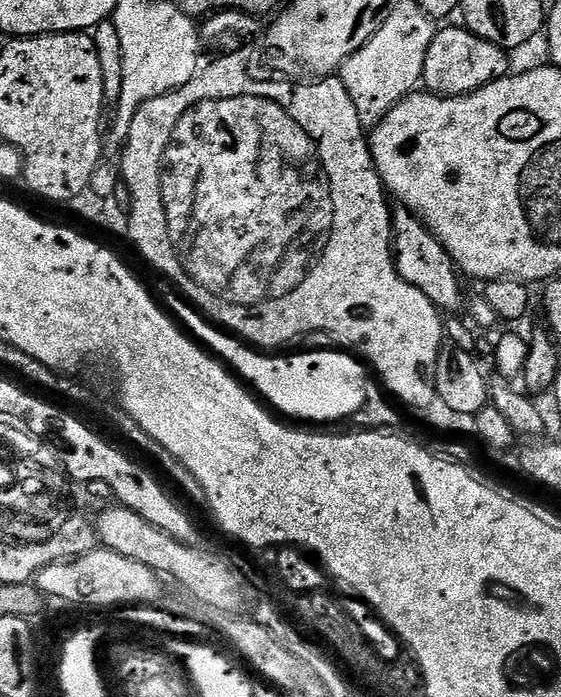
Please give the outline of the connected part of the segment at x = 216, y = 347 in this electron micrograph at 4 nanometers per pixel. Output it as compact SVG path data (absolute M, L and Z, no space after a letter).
M212 331L216 332L206 333L203 343L221 361L231 365L253 389L264 388L280 408L296 412L298 422L303 416L344 416L344 412L352 412L352 408L360 404L360 396L364 396L364 388L360 388L360 372L365 365L347 351L296 352L293 356L276 356L280 354L265 354L223 331Z

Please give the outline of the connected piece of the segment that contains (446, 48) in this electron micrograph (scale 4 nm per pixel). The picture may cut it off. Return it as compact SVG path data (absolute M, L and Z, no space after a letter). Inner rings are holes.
M463 26L441 27L426 53L423 87L437 96L464 96L486 86L491 80L500 80L509 75L508 56L505 49L478 38Z

